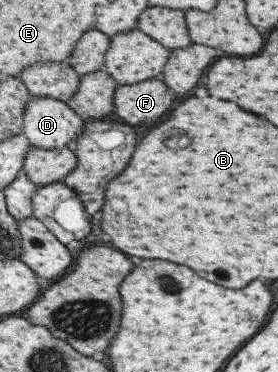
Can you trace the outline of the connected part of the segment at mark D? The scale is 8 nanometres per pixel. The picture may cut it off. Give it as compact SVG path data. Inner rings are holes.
M30 96L24 108L24 132L31 146L43 150L69 147L82 135L83 119L65 102Z

